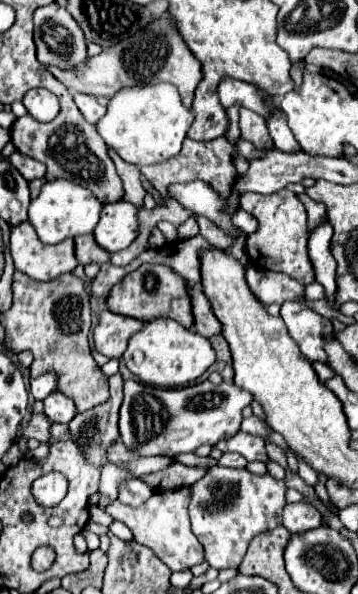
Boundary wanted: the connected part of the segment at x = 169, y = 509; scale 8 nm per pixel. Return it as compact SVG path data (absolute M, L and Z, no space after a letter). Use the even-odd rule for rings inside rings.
M179 488L179 490L171 490L171 492L155 490L155 494L149 498L149 502L145 502L145 506L131 508L131 506L125 506L119 500L115 500L111 506L105 508L105 512L111 518L127 524L133 532L133 538L139 544L149 546L171 570L189 570L191 566L201 564L205 560L205 554L203 554L201 542L191 532L187 504L189 504L187 488Z

